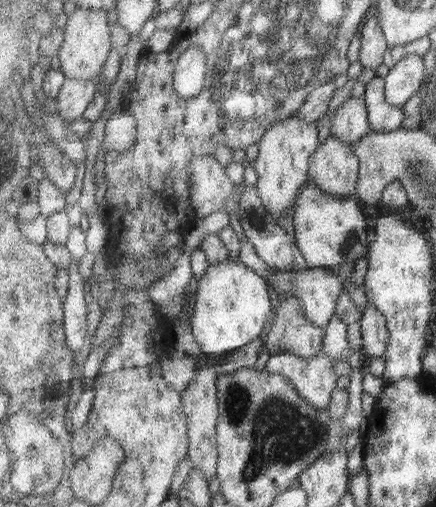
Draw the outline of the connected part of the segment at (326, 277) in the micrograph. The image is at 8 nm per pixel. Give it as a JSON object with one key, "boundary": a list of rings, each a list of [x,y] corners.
{"boundary":[[[322,268],[305,269],[302,271],[268,269],[266,278],[268,278],[270,286],[273,287],[278,300],[286,299],[288,295],[300,297],[300,301],[304,305],[306,317],[314,325],[324,328],[328,326],[328,323],[330,323],[336,313],[338,296],[346,289],[342,286],[342,279],[340,279],[340,275],[336,275],[336,271]]]}

